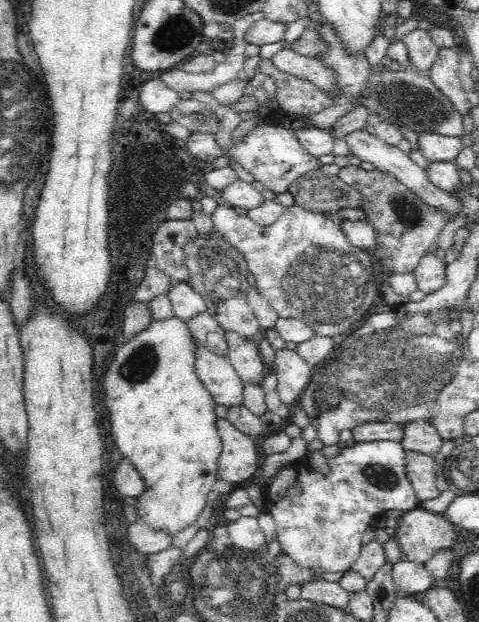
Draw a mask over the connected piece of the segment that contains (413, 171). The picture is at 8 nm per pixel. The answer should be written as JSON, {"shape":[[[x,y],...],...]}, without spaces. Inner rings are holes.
{"shape":[[[358,129],[354,132],[350,132],[343,138],[348,146],[349,152],[359,158],[361,161],[371,162],[374,165],[374,168],[379,171],[384,171],[392,174],[400,182],[404,183],[408,189],[414,191],[420,201],[424,201],[426,205],[438,210],[444,211],[444,213],[450,213],[450,215],[462,216],[463,202],[459,198],[454,198],[451,193],[446,192],[445,190],[440,190],[436,185],[430,182],[430,179],[427,177],[426,171],[424,168],[418,166],[410,157],[408,153],[400,151],[398,147],[386,144],[378,137],[364,131],[364,129]]]}

